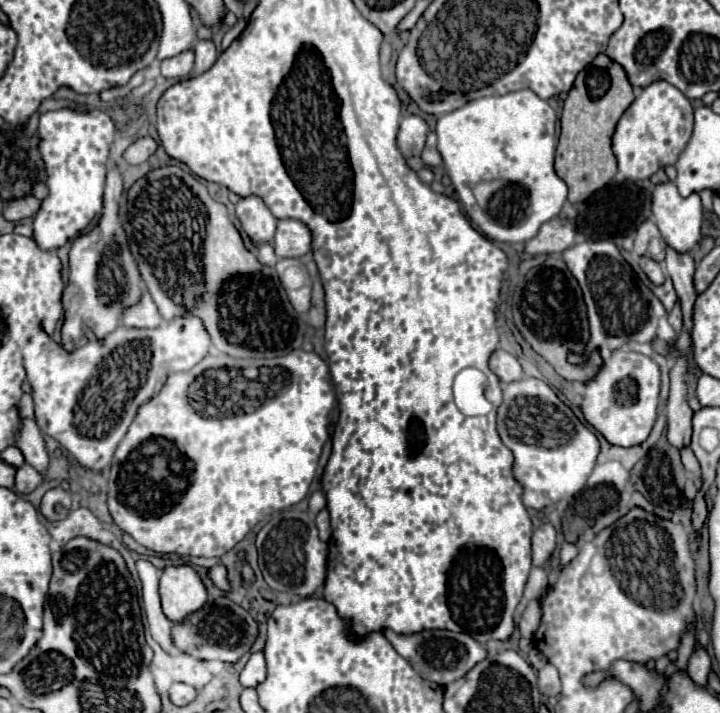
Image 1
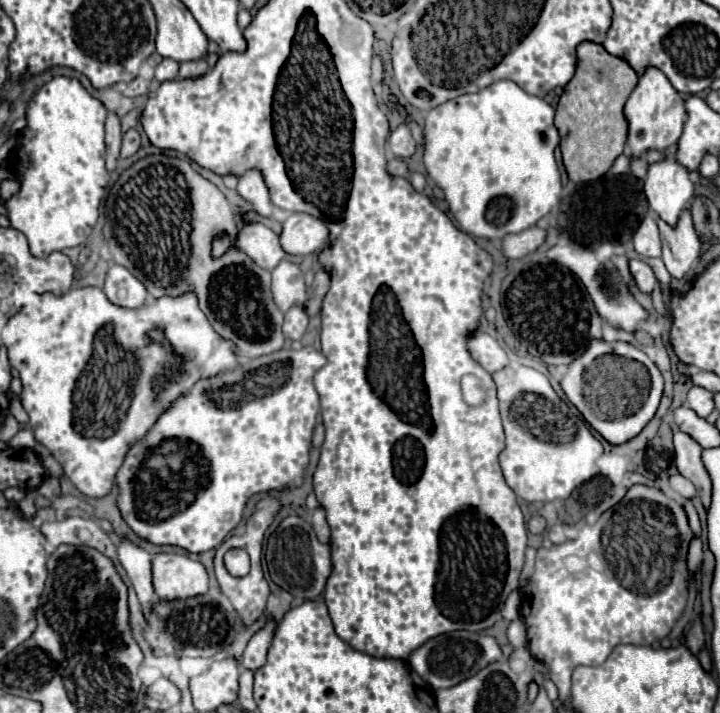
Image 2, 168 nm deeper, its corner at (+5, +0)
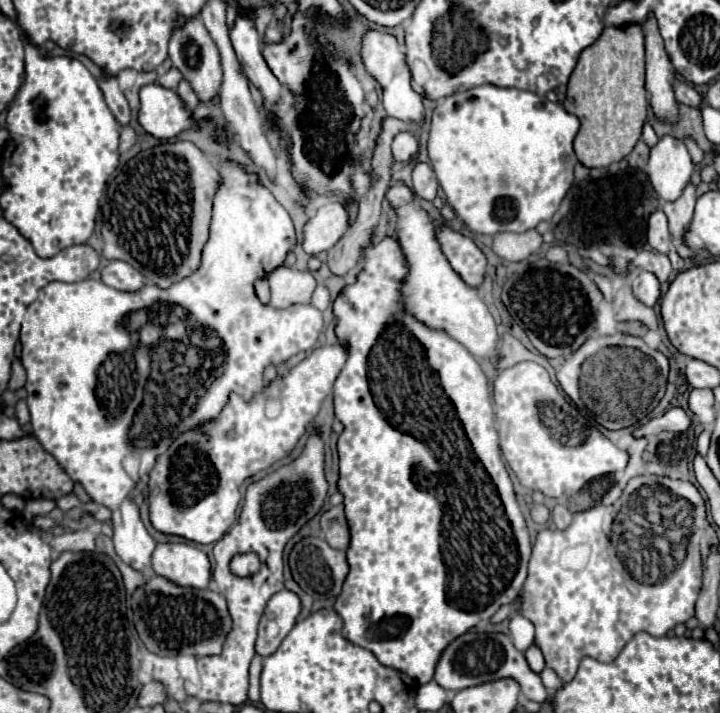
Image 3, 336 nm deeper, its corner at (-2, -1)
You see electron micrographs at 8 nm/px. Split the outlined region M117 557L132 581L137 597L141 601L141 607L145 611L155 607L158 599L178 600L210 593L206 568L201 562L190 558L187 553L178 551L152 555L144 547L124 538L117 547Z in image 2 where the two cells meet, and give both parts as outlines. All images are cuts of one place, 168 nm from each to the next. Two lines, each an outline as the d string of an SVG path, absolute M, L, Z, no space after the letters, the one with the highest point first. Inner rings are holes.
M124 538L117 547L117 557L137 591L141 607L145 611L155 607L159 598L152 583L152 553Z
M159 553L152 559L152 583L160 600L210 593L206 568L187 553Z

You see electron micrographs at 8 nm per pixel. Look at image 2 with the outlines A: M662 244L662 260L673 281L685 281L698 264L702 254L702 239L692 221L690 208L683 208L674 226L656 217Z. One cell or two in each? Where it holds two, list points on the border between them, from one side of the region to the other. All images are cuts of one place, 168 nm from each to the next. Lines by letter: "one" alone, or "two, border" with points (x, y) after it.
A: one

